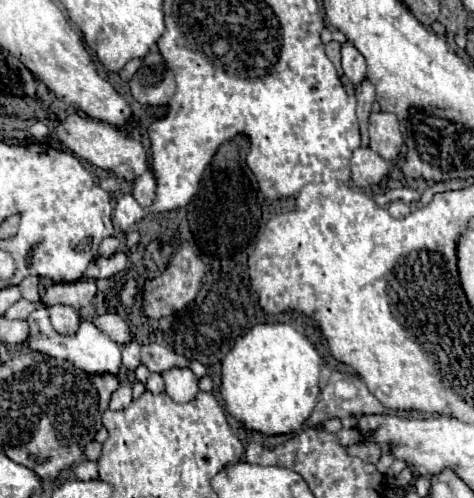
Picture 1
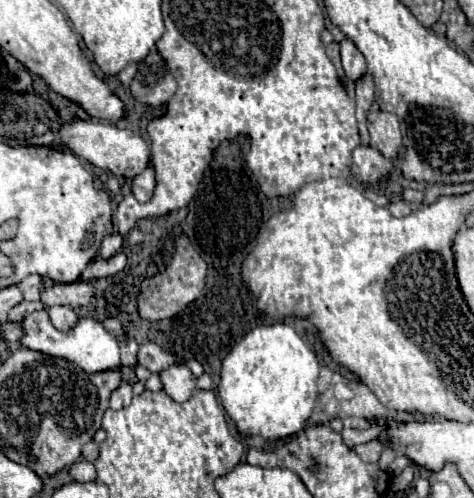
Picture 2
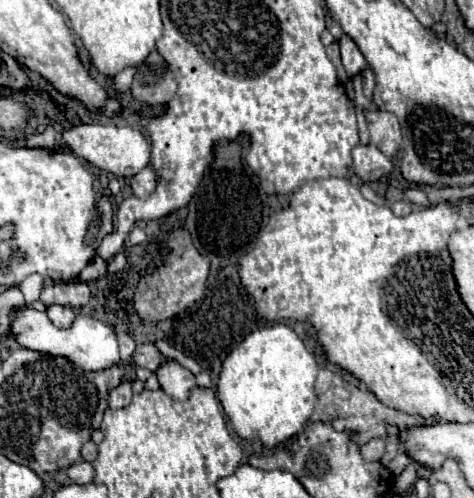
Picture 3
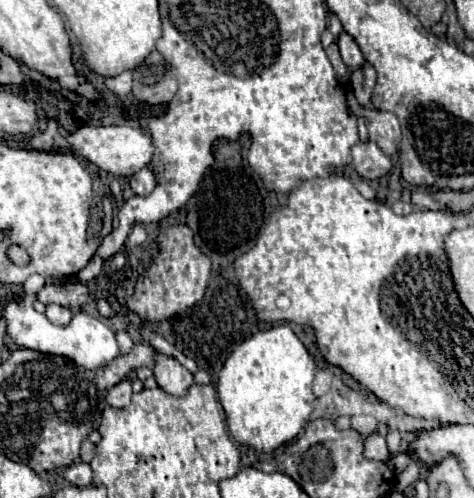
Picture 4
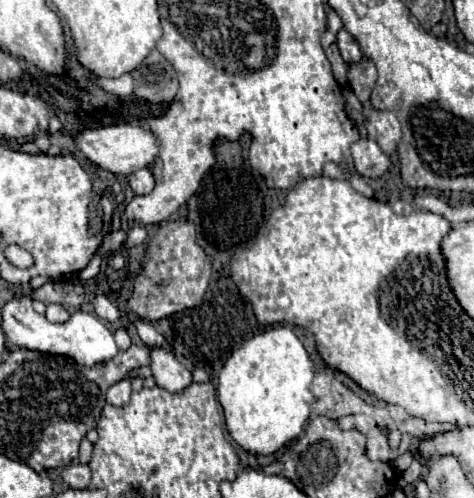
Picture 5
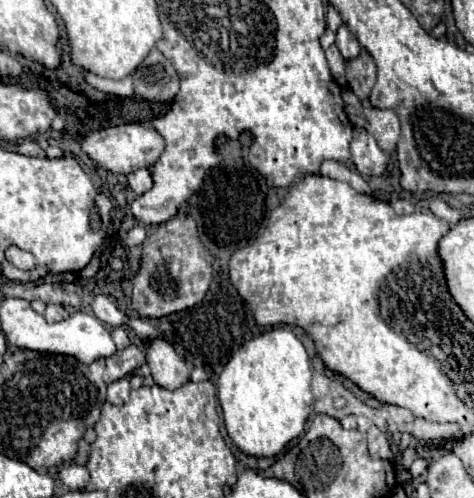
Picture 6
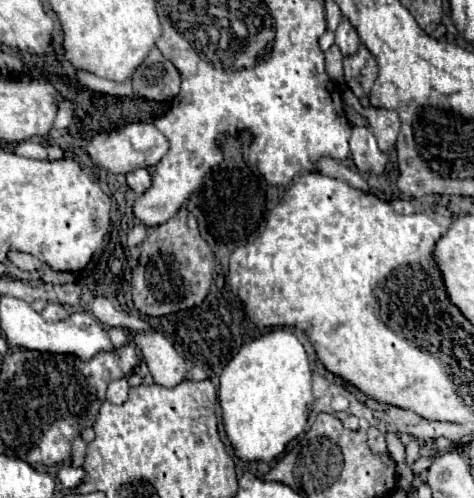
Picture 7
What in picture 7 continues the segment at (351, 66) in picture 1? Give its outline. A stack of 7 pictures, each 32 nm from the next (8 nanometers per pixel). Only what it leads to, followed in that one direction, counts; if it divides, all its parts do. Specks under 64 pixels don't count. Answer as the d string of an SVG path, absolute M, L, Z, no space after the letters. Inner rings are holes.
M342 18L336 28L336 44L342 50L342 54L354 54L360 46L358 32L354 30L354 26L348 18Z

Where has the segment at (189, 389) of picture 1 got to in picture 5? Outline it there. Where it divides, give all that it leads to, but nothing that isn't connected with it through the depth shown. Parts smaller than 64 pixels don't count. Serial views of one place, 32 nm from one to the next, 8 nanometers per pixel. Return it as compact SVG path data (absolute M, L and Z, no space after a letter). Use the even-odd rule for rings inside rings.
M166 346L150 348L150 368L156 384L168 392L180 392L192 382L190 370Z

